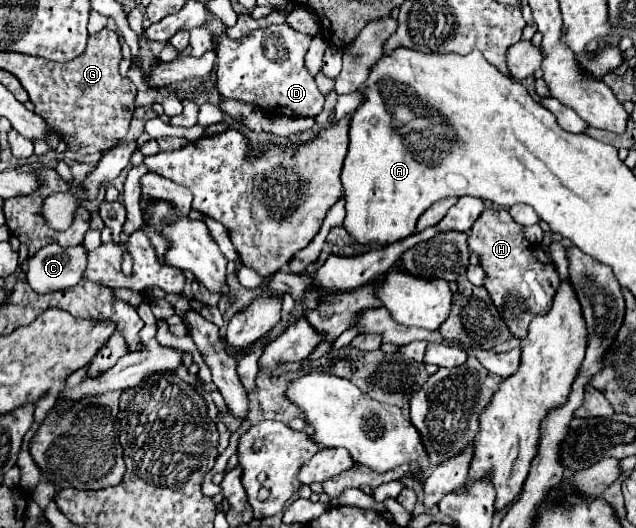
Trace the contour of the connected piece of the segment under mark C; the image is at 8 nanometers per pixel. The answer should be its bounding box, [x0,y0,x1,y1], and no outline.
[29,244,87,294]

